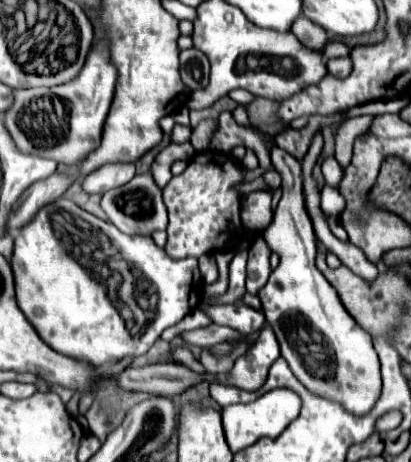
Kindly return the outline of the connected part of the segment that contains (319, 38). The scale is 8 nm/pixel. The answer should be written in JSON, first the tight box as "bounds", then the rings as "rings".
{"bounds":[290,16,328,50],"rings":[[[298,16],[294,22],[292,22],[292,28],[290,32],[308,48],[312,50],[322,50],[322,46],[328,42],[328,36],[326,32],[318,26],[318,24],[312,24],[308,18],[304,16]]]}

